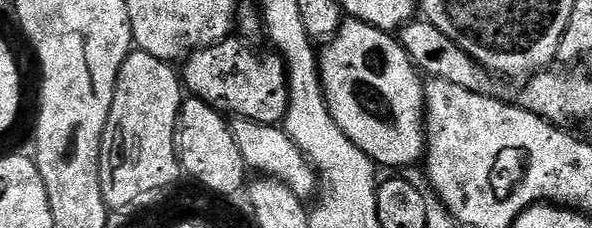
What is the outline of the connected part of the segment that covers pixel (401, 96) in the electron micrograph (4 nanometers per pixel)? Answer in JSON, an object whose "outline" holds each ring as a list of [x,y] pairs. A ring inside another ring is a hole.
{"outline":[[[347,18],[338,32],[318,51],[318,55],[323,95],[333,120],[337,120],[337,128],[341,128],[341,132],[345,132],[345,136],[349,136],[349,140],[353,140],[353,144],[357,144],[357,148],[361,148],[361,152],[371,158],[376,167],[416,165],[427,148],[425,82],[398,37],[358,22],[355,18]]]}

